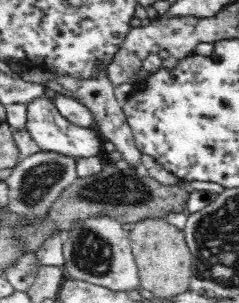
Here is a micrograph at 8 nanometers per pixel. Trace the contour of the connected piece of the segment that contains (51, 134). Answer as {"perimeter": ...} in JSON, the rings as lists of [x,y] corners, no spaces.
{"perimeter":[[[50,95],[36,96],[26,102],[26,107],[27,132],[29,132],[29,136],[41,150],[60,152],[63,155],[71,155],[77,159],[98,156],[99,152],[101,152],[102,144],[97,134],[91,128],[83,128],[69,122],[53,104]]]}

